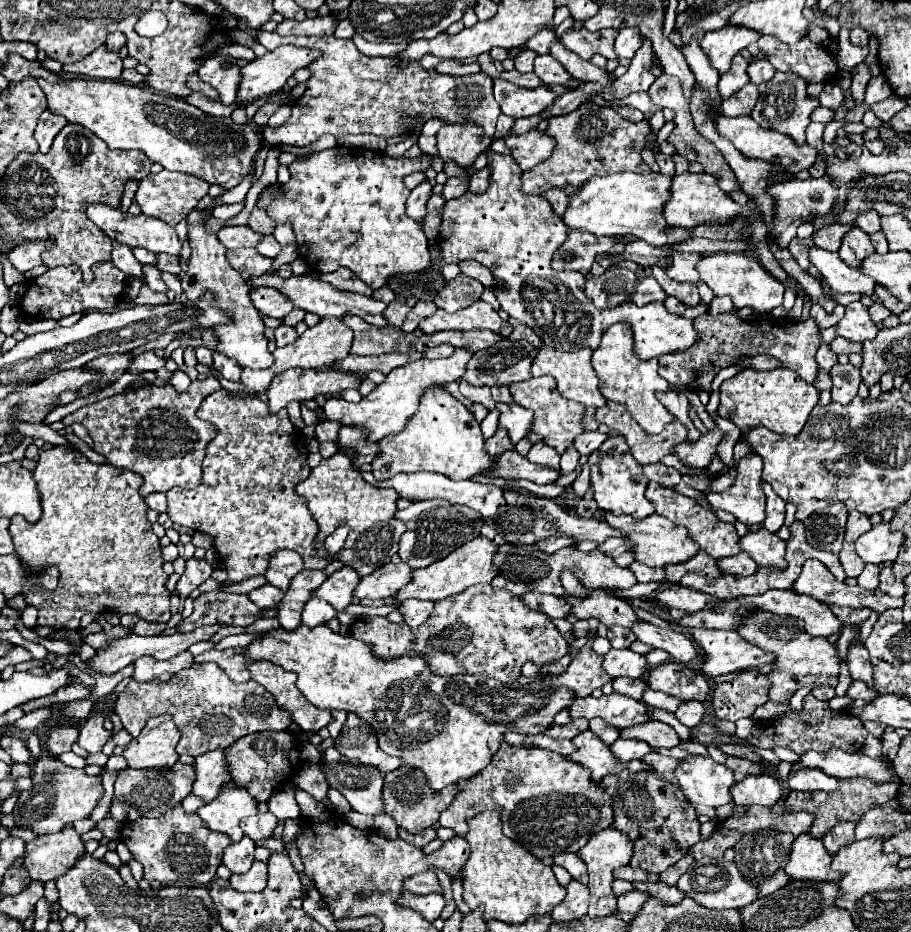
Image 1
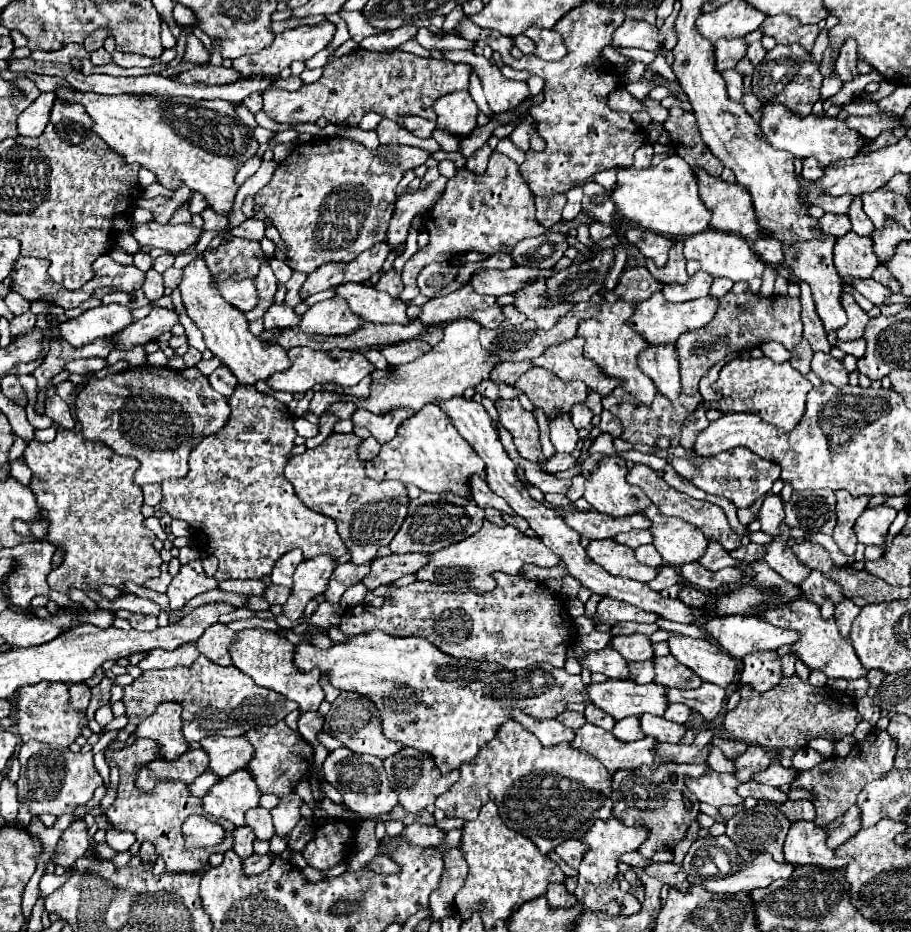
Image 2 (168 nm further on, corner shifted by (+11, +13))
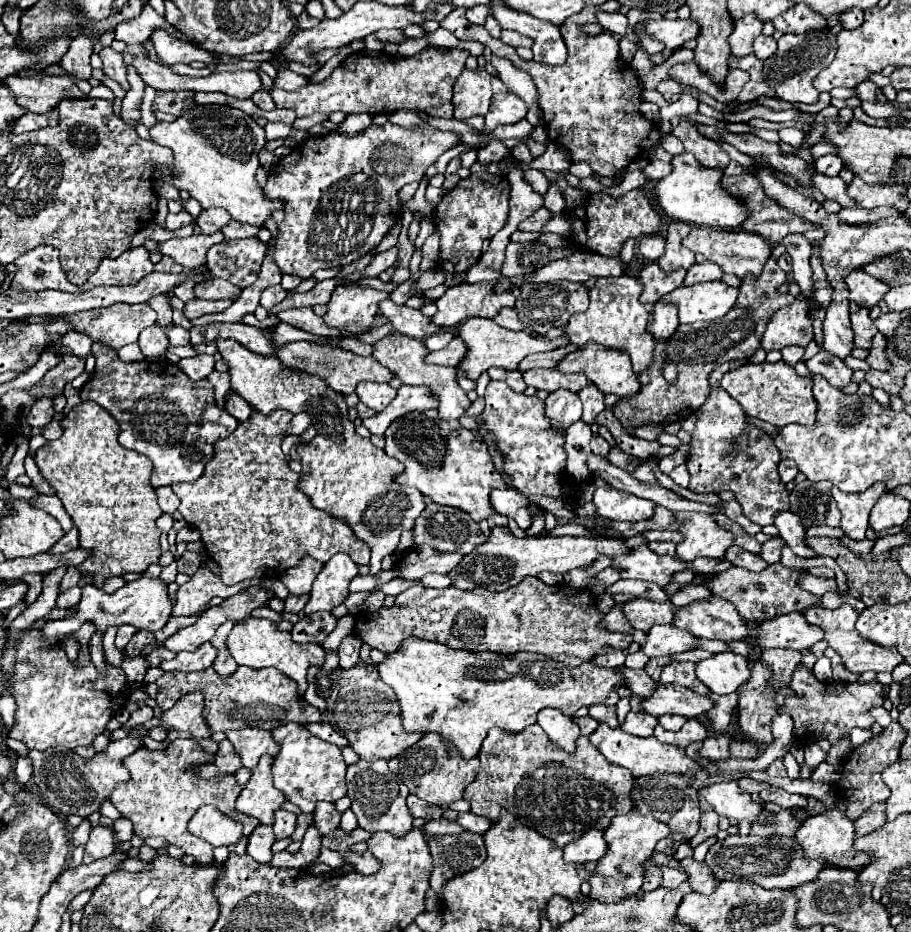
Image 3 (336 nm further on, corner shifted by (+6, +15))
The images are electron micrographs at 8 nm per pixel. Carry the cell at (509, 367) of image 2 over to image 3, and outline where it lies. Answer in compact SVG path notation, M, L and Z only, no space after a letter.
M573 343L567 345L567 347L561 347L561 349L553 349L553 351L545 351L545 353L533 353L529 357L525 357L525 361L521 361L519 365L519 371L525 373L527 369L533 369L533 367L553 367L557 365L557 361L561 361L561 357L565 357L565 353L577 349Z

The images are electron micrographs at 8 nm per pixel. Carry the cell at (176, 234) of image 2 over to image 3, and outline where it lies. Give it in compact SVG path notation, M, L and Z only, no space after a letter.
M213 233L213 235L191 235L191 237L173 237L167 241L159 241L157 249L161 255L169 255L171 259L175 259L177 263L181 263L183 267L191 269L191 267L199 267L205 263L205 253L211 245L223 241L223 233Z

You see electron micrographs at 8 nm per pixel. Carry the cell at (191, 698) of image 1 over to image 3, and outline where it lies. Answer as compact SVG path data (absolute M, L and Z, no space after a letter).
M213 667L197 673L163 673L157 679L157 695L155 703L161 711L167 711L175 705L175 701L189 693L201 691L205 695L203 719L207 721L211 731L229 731L241 727L257 727L257 729L275 729L275 725L283 725L289 721L295 723L313 723L323 721L323 715L313 705L301 705L297 701L297 683L279 673L273 667L267 669L251 669L239 667L233 675L221 677Z

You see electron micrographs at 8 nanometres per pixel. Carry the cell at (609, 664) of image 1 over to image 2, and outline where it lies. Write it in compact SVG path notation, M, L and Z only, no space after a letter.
M618 635L610 643L626 661L646 661L654 657L652 641L648 635Z

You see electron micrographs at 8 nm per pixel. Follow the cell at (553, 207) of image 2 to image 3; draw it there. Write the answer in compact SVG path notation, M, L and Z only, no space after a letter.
M541 207L541 209L535 211L525 223L519 225L519 231L541 231L543 225L545 225L551 217L555 217L555 215L553 215L547 207Z

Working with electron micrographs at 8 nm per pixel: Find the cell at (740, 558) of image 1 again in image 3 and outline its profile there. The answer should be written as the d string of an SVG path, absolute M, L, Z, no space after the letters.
M771 537L769 541L765 541L761 545L761 559L763 561L769 561L769 563L777 563L779 557L781 557L781 547L783 547L783 541L779 537Z

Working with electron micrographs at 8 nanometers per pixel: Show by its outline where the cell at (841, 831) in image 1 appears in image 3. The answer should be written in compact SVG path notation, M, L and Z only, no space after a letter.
M885 803L871 805L869 811L865 811L857 821L855 821L855 837L867 835L875 829L879 829L885 823Z

